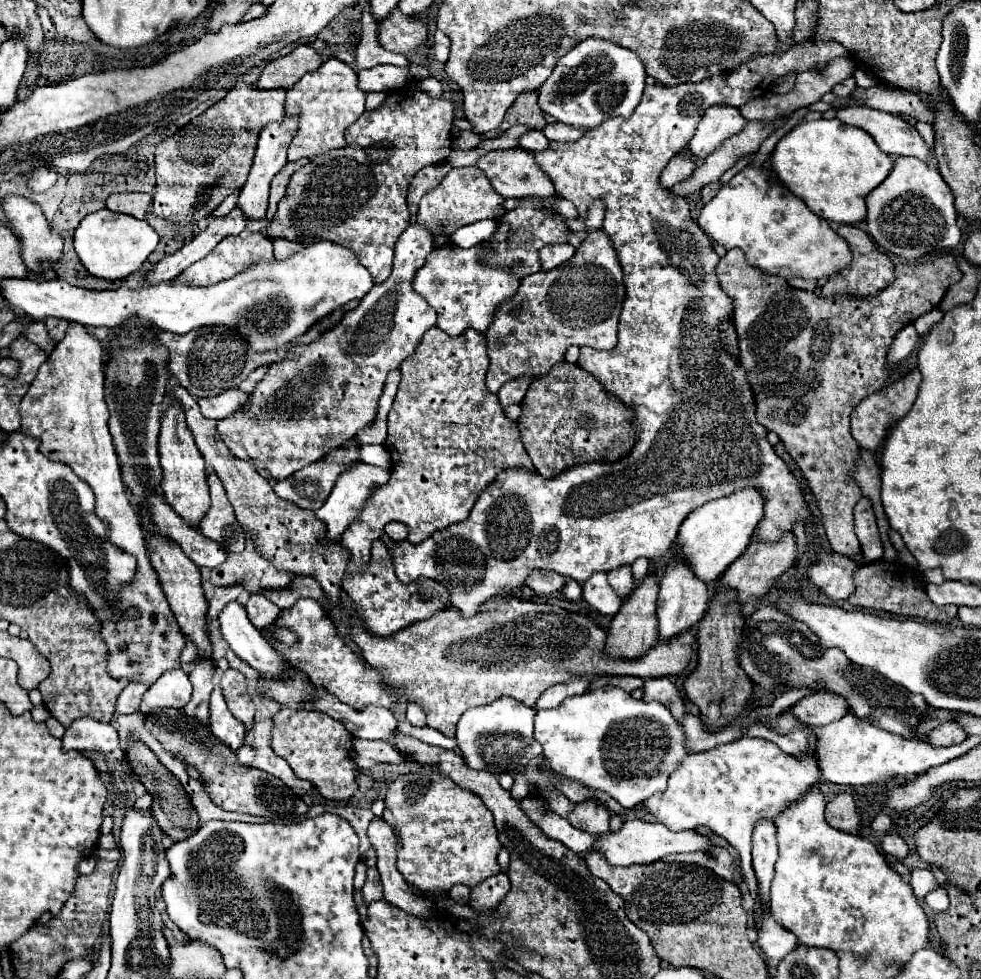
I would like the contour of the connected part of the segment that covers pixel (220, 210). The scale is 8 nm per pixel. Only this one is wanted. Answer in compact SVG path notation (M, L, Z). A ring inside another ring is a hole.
M237 191L235 195L229 195L229 197L227 197L211 215L213 215L213 217L225 217L225 215L229 215L231 209L235 207L235 197L237 197L237 195L239 195L239 191Z

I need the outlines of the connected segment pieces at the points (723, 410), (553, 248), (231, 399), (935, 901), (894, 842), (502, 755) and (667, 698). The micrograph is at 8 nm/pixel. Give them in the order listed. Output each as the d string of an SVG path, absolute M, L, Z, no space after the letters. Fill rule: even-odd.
M807 41L803 43L801 47L793 47L789 49L787 53L783 53L783 57L775 57L775 55L757 55L753 57L749 63L745 63L743 67L739 67L737 71L731 71L731 73L723 73L719 77L711 77L707 81L701 81L701 83L681 83L677 87L661 87L661 85L647 85L645 91L643 91L643 99L641 103L635 107L635 111L631 113L629 119L623 119L623 117L615 117L611 121L603 121L603 125L595 127L591 133L587 133L587 137L581 137L579 141L575 143L555 143L551 141L549 143L549 149L547 153L533 153L537 163L541 165L541 169L551 177L551 181L555 183L555 191L559 197L563 199L569 199L575 203L575 207L579 209L579 217L585 219L587 215L587 209L589 205L593 203L593 199L601 199L605 203L605 219L603 219L603 231L605 235L611 239L611 245L617 253L617 259L619 259L619 265L623 269L623 277L625 277L625 287L627 287L627 295L625 295L625 301L623 301L623 309L621 309L621 315L619 315L619 343L615 349L611 351L595 351L591 347L581 347L581 355L579 355L579 361L577 365L583 367L585 371L589 371L593 377L597 377L597 381L609 391L613 393L615 397L619 397L627 407L631 409L637 409L635 411L635 419L637 419L637 429L639 429L639 441L635 443L635 449L633 453L629 453L629 457L625 457L623 461L619 463L591 463L591 465L577 465L573 469L567 469L563 471L561 475L557 475L555 479L543 479L539 473L529 473L529 471L521 471L521 469L509 469L509 471L503 471L497 475L497 479L481 493L481 497L477 499L475 507L471 509L469 517L461 523L455 523L455 525L449 525L437 533L433 533L429 539L425 539L423 543L409 543L407 539L405 541L393 541L393 545L389 547L389 555L391 555L391 561L395 565L395 573L399 577L399 581L403 583L411 583L419 577L427 577L427 579L433 579L441 585L445 585L447 593L449 593L449 607L455 607L459 611L461 617L473 617L481 611L481 605L489 599L495 599L495 597L509 597L509 595L517 595L521 591L521 587L525 585L527 577L531 575L533 569L539 569L539 571L555 571L563 577L569 577L569 579L575 579L577 583L585 583L593 573L597 571L611 571L611 569L617 569L619 565L631 565L635 559L639 557L647 557L647 559L655 559L655 557L661 557L663 553L667 553L669 545L673 545L675 537L677 537L677 531L679 531L679 525L683 523L683 519L695 511L697 507L713 501L713 499L719 499L719 497L725 497L725 495L731 495L743 487L755 487L763 499L765 499L765 505L763 505L763 519L759 521L759 525L755 527L753 535L751 535L751 543L755 541L779 541L783 533L789 533L793 531L795 523L797 521L803 521L807 523L807 519L811 519L811 513L805 505L805 499L803 499L803 493L801 493L801 487L799 487L799 481L795 479L795 475L789 471L789 467L783 463L783 459L773 451L773 447L769 445L767 441L767 431L763 429L763 425L757 423L755 419L755 399L751 397L751 387L747 385L747 377L739 365L737 359L733 359L731 355L725 353L723 349L723 343L721 343L721 337L719 337L719 323L723 319L729 319L731 313L733 313L733 305L731 305L731 299L719 289L719 283L717 283L717 275L715 275L715 265L719 261L717 253L713 251L711 247L711 241L707 239L707 235L701 231L701 227L691 219L691 213L689 213L689 203L685 197L679 197L679 195L673 195L669 189L661 187L659 183L659 175L661 171L665 169L665 165L675 157L679 155L683 149L687 149L693 133L695 133L695 125L701 121L703 117L703 111L709 109L711 105L715 103L731 103L731 105L745 105L747 101L755 99L755 97L763 97L769 93L769 85L773 83L773 79L781 77L781 75L787 75L791 71L807 71L807 69L821 69L825 67L831 59L835 57L851 57L851 53L847 53L839 43L833 43L833 41ZM663 383L671 383L673 387L671 389L659 389Z
M567 243L567 245L549 245L549 247L543 249L543 253L541 253L543 269L549 271L549 269L559 267L559 265L565 263L573 253L575 253L575 247L569 245L569 243Z
M227 389L225 393L217 395L217 397L209 397L199 401L201 405L201 413L209 419L223 419L235 411L239 411L243 407L243 403L247 401L247 393L239 391L239 389Z
M935 887L933 891L929 891L925 895L925 903L933 911L945 911L949 907L949 899L947 899L947 895L943 895L943 887Z
M885 835L883 841L881 841L881 847L883 847L883 851L885 851L887 855L897 857L899 861L903 861L903 859L907 857L907 853L909 853L905 841L903 841L899 835Z
M501 697L487 707L467 709L467 713L463 713L459 719L455 733L457 747L465 765L469 769L489 771L493 775L523 771L533 757L543 753L541 745L533 739L533 717L535 711L531 707L523 707L511 697Z
M667 677L645 679L643 701L659 701L661 705L667 705L677 721L683 721L683 717L685 717L685 701L683 701L679 689Z

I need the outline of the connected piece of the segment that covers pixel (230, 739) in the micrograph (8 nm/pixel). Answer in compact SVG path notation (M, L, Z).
M215 687L211 693L209 727L211 727L213 735L229 749L237 751L243 745L245 729L243 729L243 725L239 725L239 721L235 721L235 717L231 717L231 711L227 709L227 703L223 701L223 693L219 687Z

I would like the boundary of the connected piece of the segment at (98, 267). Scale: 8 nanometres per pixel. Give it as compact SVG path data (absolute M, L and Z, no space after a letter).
M109 209L95 211L87 215L75 229L75 251L93 277L101 279L123 279L137 271L141 263L155 251L159 235L151 229L147 221L133 219L123 213L113 213Z

